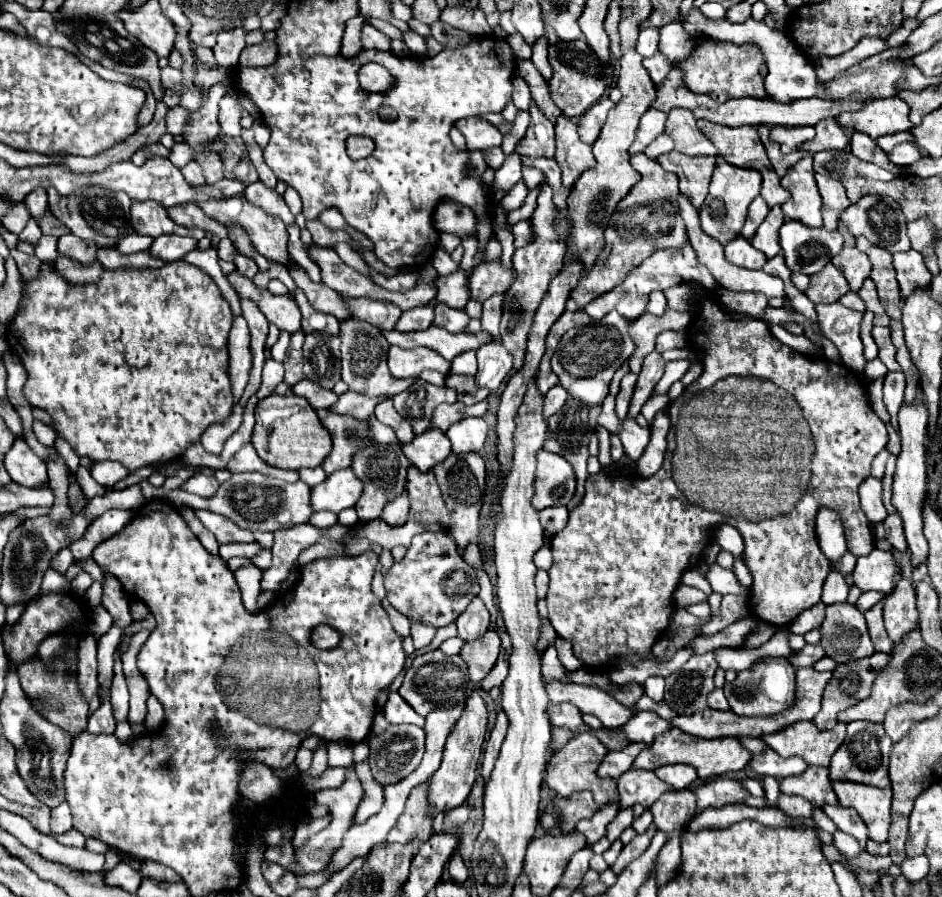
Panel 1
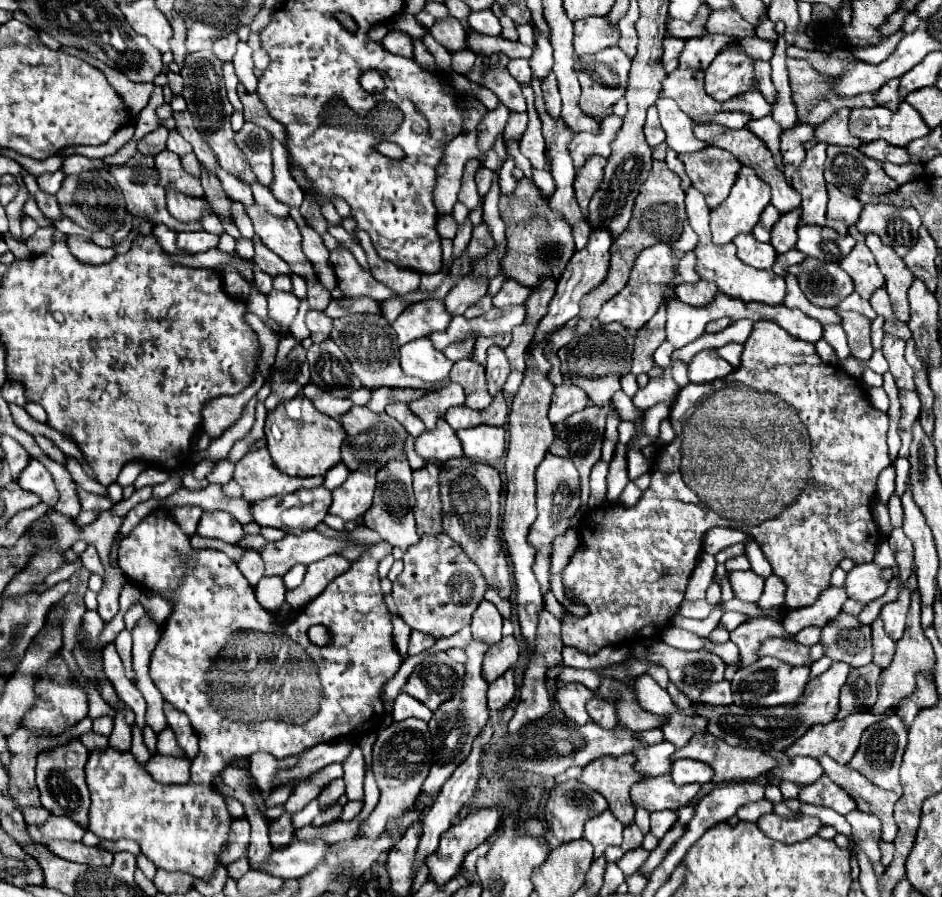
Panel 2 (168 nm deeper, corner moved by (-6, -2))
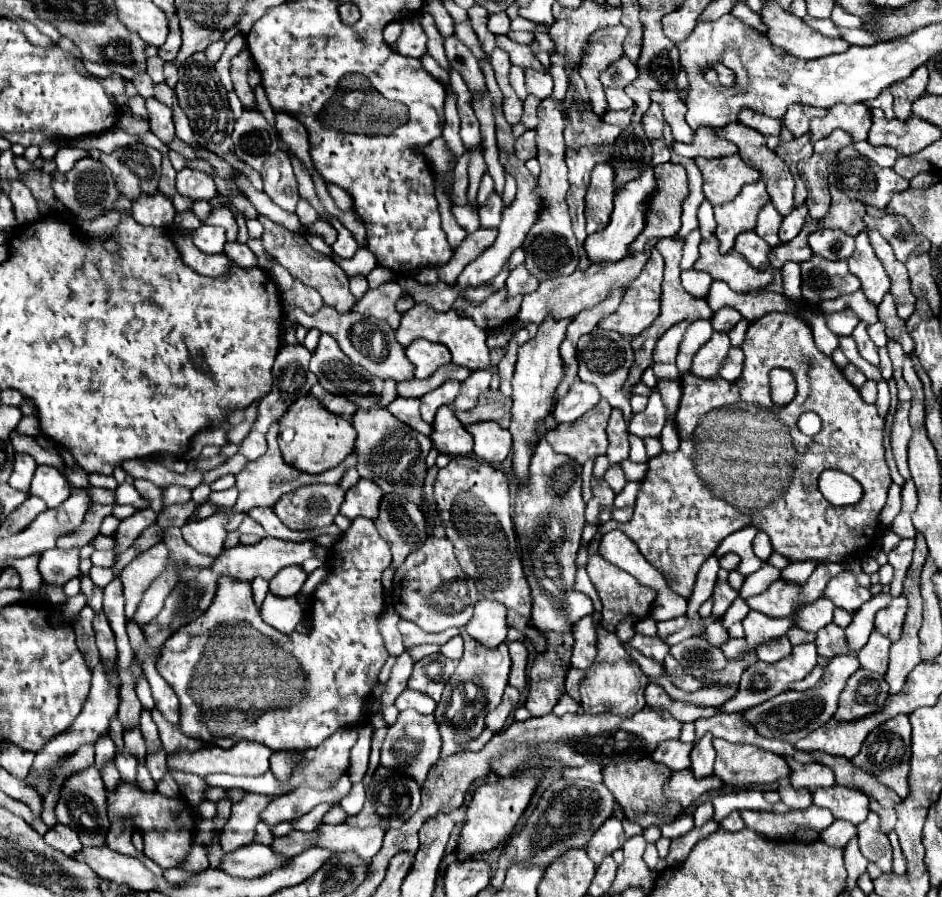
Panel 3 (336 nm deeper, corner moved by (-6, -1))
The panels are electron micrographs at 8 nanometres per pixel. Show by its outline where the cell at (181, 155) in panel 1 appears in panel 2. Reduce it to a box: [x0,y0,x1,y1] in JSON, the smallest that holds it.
[166,132,192,156]

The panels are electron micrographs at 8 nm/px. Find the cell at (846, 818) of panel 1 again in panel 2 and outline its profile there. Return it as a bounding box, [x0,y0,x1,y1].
[846,810,880,862]

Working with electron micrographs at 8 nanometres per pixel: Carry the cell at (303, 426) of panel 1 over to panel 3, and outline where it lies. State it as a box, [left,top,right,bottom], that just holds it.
[280,395,356,473]

